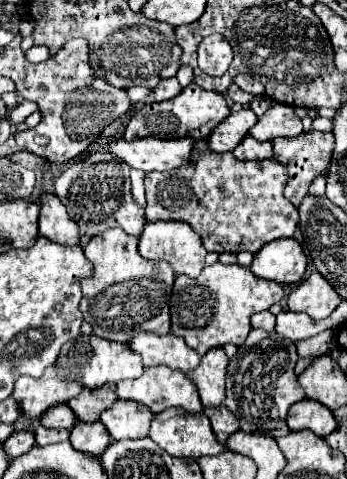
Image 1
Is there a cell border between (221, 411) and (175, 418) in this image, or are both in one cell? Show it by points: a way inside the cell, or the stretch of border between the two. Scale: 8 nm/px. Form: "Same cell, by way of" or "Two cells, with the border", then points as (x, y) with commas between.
Two cells, with the border (204, 412), (205, 415), (207, 415), (207, 417), (209, 418), (213, 433), (215, 434), (217, 441), (221, 445), (226, 446)

